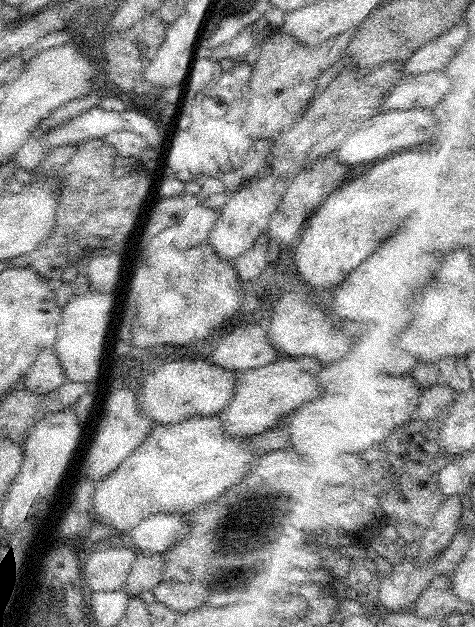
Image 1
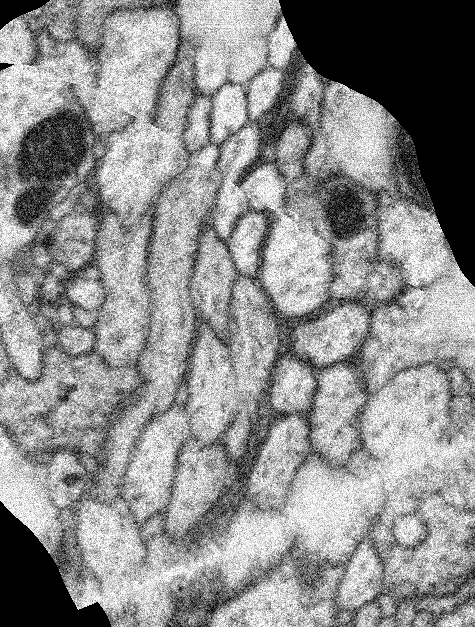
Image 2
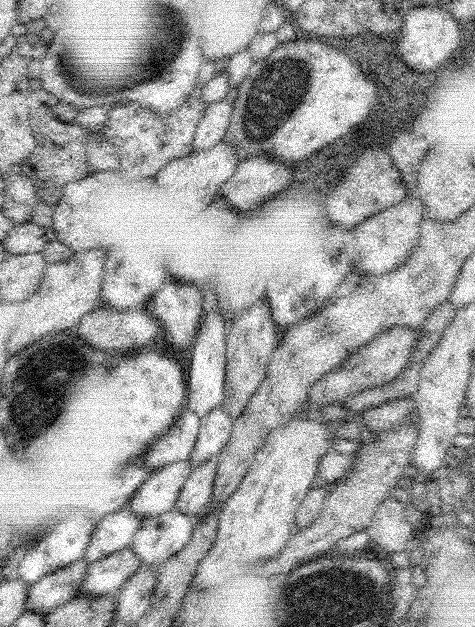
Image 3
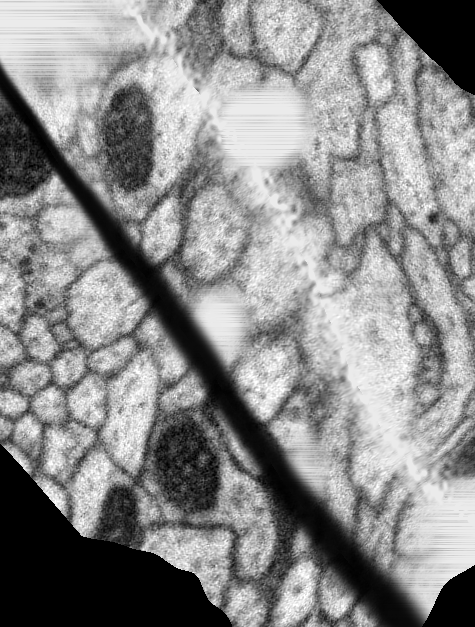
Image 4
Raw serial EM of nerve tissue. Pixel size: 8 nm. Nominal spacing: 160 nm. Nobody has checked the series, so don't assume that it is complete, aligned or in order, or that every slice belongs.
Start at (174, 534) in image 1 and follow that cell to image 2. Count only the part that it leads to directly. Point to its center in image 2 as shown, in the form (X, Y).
(361, 581)

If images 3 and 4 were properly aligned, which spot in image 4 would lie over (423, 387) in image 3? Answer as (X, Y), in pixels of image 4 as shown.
(405, 220)

